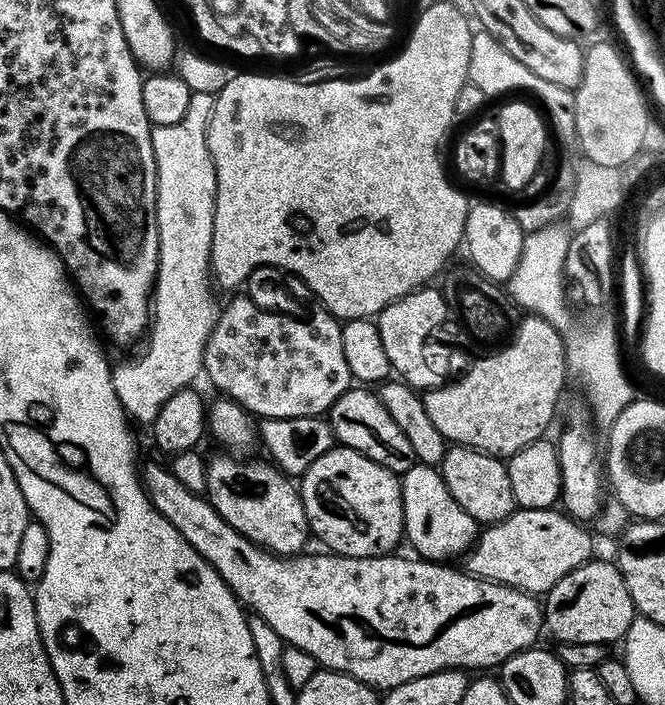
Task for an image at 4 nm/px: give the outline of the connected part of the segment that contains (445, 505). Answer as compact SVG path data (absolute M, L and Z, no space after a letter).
M416 463L409 472L403 473L400 481L402 490L402 502L404 503L404 534L407 543L412 543L412 548L417 557L430 560L433 562L451 561L451 556L463 557L476 543L478 535L478 525L458 502L454 502L454 494L446 490L446 482L440 477L439 471L435 467L427 464Z

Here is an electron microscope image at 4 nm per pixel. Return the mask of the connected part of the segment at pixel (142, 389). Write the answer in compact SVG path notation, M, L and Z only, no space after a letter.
M193 92L190 98L190 106L186 114L182 114L182 122L174 122L174 126L155 126L152 129L152 149L156 159L156 221L158 222L158 270L156 271L156 282L152 285L152 299L150 301L150 323L146 329L146 339L143 341L144 349L137 356L118 363L112 369L112 381L114 382L114 394L118 394L118 402L122 402L124 411L137 425L151 426L158 418L162 406L175 392L195 385L196 375L199 377L204 370L204 351L206 342L214 330L216 320L220 316L218 304L212 301L214 284L210 279L210 246L212 245L212 231L214 230L214 210L216 209L216 167L210 158L210 146L208 145L208 123L214 110L215 96L210 94L198 94Z

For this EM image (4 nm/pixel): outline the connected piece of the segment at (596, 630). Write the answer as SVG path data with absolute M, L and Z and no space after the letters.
M593 558L578 566L578 570L570 570L543 597L542 611L547 635L549 632L560 644L586 642L611 646L615 640L623 641L630 626L638 620L630 590L626 590L626 582L611 559Z

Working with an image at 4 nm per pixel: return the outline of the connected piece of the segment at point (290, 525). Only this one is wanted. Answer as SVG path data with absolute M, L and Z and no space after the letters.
M220 455L224 456L207 461L206 470L206 495L214 510L238 534L250 538L250 542L267 552L285 558L303 553L304 543L310 540L310 529L297 485L265 459L247 464L239 455Z

